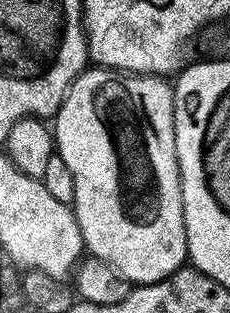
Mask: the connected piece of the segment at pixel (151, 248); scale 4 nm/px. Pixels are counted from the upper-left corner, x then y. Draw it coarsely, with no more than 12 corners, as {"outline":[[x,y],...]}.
{"outline":[[79,73],[53,117],[86,251],[184,267],[175,93]]}

